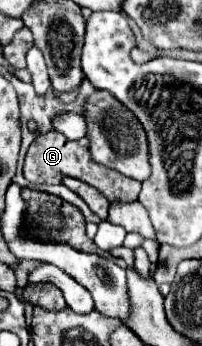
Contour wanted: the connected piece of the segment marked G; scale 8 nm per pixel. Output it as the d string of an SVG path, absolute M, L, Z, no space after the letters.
M54 129L38 135L34 139L34 143L30 145L30 149L26 153L26 161L24 161L24 177L30 183L50 183L50 185L62 183L64 177L74 177L74 179L80 179L80 181L96 187L100 193L104 193L108 197L108 201L114 201L114 199L132 201L140 193L140 181L120 175L118 171L112 171L110 167L104 167L104 165L92 161L90 141L86 137L82 137L78 141L68 141L62 133L58 133Z

